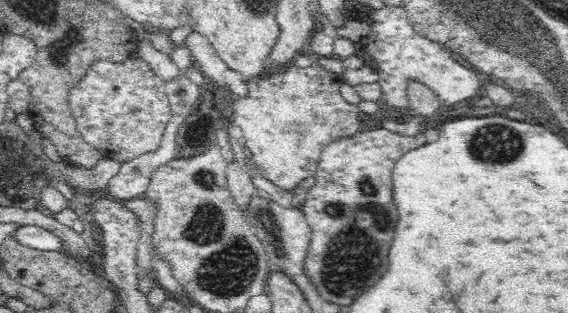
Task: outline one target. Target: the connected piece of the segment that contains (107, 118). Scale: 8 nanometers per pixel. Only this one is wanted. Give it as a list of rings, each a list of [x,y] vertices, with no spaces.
[[[134,55],[114,63],[98,60],[95,72],[86,72],[68,99],[69,111],[81,136],[118,162],[154,151],[167,133],[172,108],[167,84],[143,59]]]

